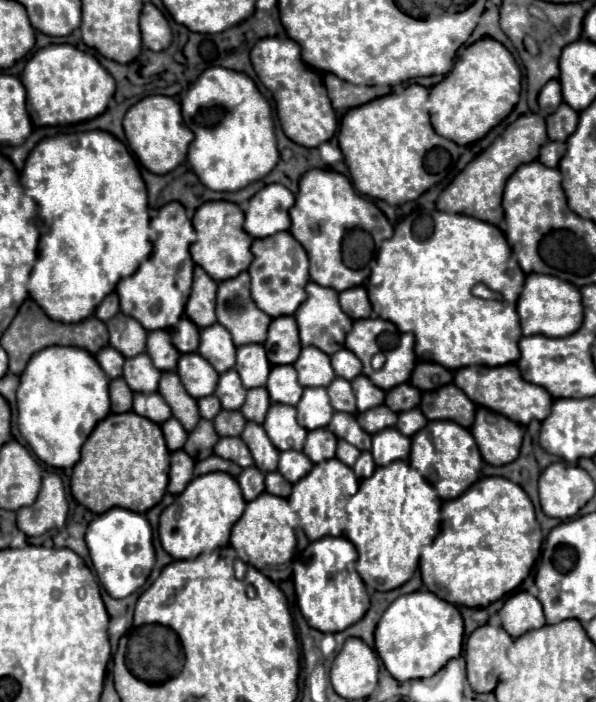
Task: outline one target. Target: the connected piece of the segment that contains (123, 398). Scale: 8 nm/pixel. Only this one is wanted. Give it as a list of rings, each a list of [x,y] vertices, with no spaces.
[[[116,378],[110,380],[110,400],[112,400],[112,412],[120,414],[120,412],[130,412],[132,410],[132,390],[128,388],[128,384],[124,382],[124,378]]]

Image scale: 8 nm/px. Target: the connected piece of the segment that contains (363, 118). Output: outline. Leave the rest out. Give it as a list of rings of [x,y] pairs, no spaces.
[[[412,84],[398,94],[376,98],[344,114],[338,142],[354,188],[360,194],[384,200],[392,206],[402,206],[446,178],[446,170],[452,164],[450,148],[458,154],[458,146],[434,132],[426,100],[428,90],[420,84]]]

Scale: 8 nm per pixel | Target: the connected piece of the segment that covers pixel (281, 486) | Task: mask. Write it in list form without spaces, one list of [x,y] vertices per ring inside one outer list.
[[[270,472],[266,474],[266,490],[274,496],[282,496],[282,498],[288,498],[290,492],[292,492],[292,484],[278,472]]]

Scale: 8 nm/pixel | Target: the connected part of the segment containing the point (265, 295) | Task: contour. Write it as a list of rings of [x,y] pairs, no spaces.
[[[278,232],[270,238],[258,238],[252,242],[254,260],[248,268],[252,278],[252,298],[258,308],[268,316],[292,316],[296,308],[306,300],[304,286],[308,282],[308,256],[300,242],[292,238],[290,232]]]

